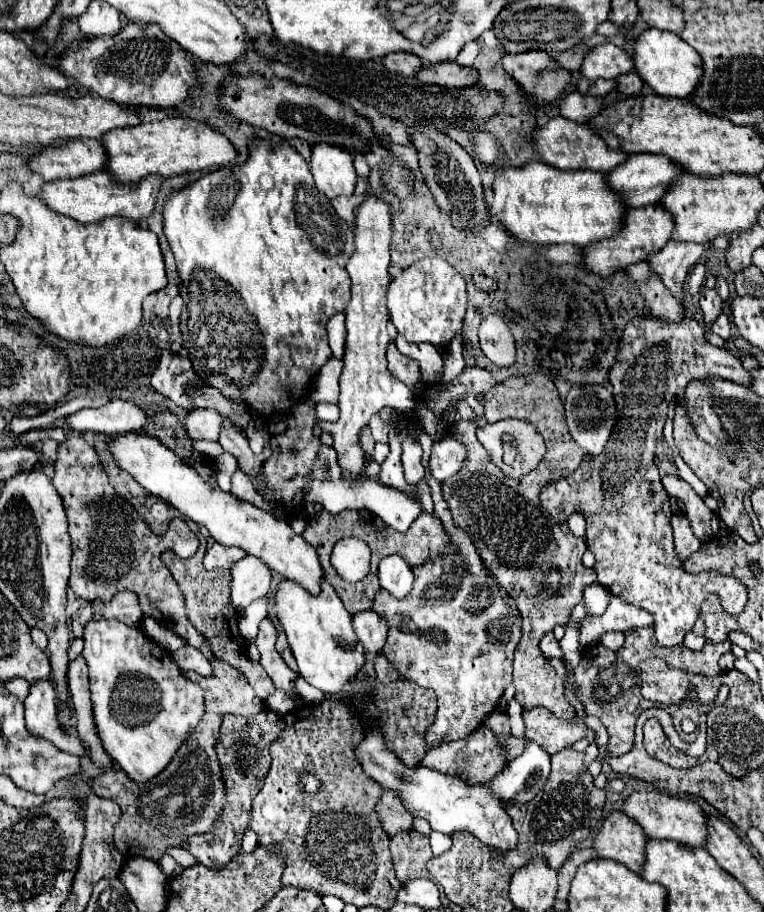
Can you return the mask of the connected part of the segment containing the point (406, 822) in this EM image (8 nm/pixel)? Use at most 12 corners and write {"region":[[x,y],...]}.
{"region":[[384,792],[378,802],[386,834],[412,828],[414,818],[394,794]]}

